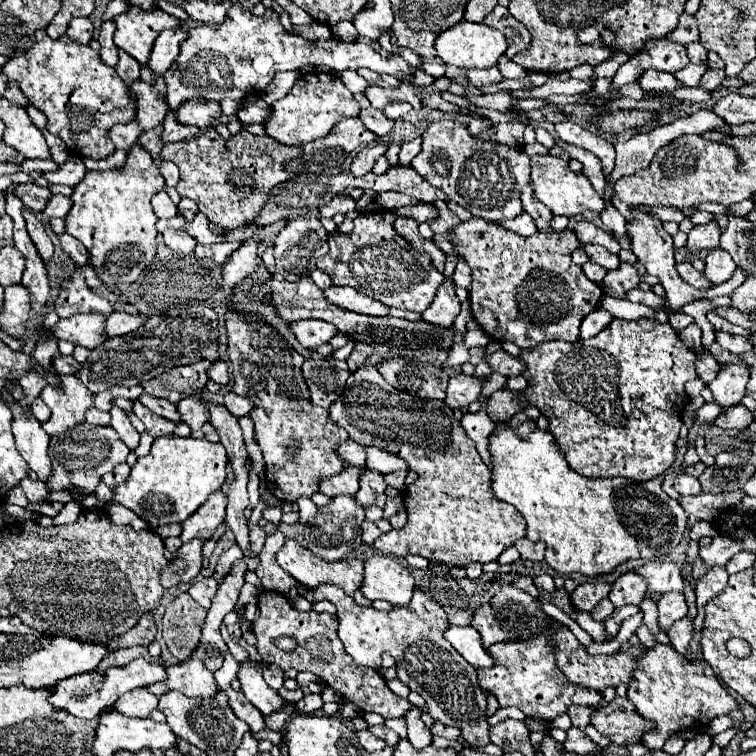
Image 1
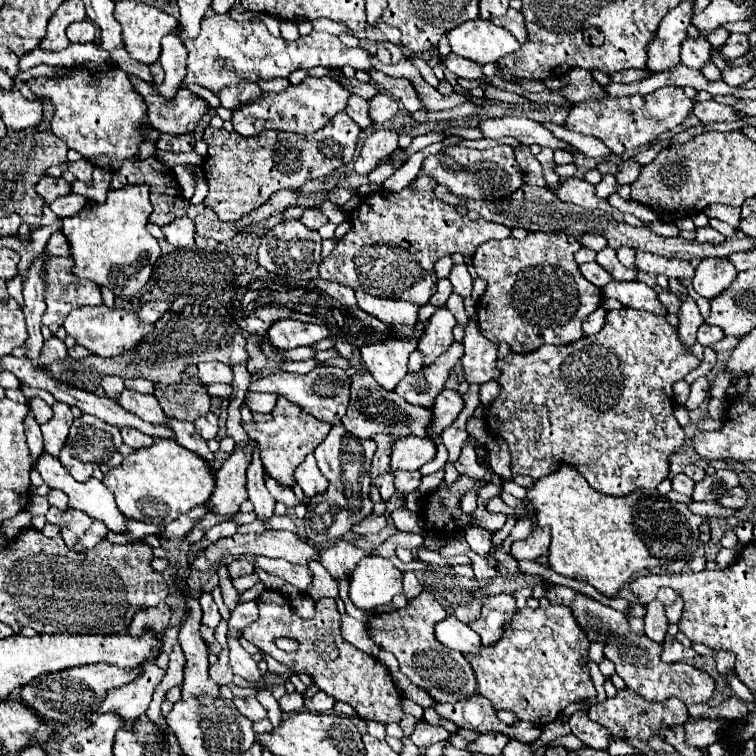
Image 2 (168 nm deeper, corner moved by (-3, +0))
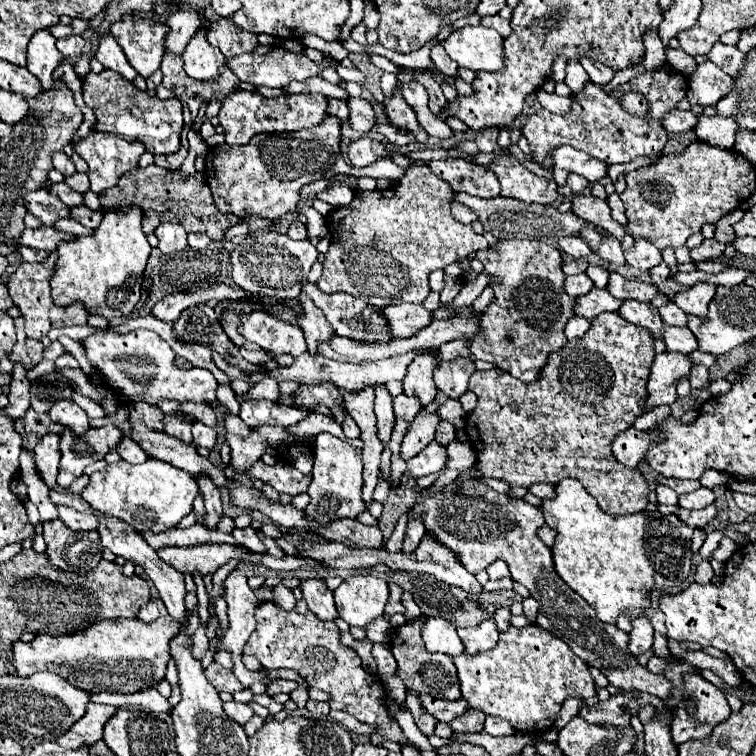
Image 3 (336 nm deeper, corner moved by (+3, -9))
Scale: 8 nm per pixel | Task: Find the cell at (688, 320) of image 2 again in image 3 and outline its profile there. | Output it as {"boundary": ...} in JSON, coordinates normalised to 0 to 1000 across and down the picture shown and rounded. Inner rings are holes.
{"boundary":[[[878,466],[865,474],[862,481],[862,495],[857,503],[857,532],[854,542],[862,542],[865,537],[873,534],[889,534],[897,521],[894,521],[894,508],[899,500],[910,497],[915,487],[915,474],[913,468],[899,468],[899,466]]]}

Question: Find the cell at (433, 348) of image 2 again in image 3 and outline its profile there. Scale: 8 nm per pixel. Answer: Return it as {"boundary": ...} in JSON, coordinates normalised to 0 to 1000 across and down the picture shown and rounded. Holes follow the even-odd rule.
{"boundary":[[[561,466],[553,468],[542,484],[540,495],[534,500],[534,519],[540,524],[553,524],[558,537],[569,534],[577,524],[577,508],[574,508],[574,487],[579,487],[577,466]]]}

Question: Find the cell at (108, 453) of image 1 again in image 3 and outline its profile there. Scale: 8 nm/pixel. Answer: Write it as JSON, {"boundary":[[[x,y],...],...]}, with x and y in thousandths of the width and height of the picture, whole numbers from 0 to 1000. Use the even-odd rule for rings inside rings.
{"boundary":[[[151,561],[132,566],[119,566],[114,577],[98,577],[98,571],[85,569],[79,574],[79,627],[77,640],[93,646],[93,640],[108,630],[111,619],[122,611],[135,608],[143,598],[153,595],[153,587],[161,582],[159,569]]]}

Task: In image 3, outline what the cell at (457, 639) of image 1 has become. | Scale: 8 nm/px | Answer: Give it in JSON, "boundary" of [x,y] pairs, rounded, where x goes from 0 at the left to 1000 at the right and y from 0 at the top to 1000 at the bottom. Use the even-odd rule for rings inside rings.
{"boundary":[[[569,817],[558,831],[558,847],[566,862],[585,862],[593,868],[606,868],[614,862],[603,828],[587,817]]]}

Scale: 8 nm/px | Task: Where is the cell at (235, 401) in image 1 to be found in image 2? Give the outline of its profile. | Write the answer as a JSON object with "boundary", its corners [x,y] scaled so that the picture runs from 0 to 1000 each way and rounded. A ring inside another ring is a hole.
{"boundary":[[[328,520],[323,533],[331,538],[331,544],[357,546],[365,538],[365,522],[362,520]]]}

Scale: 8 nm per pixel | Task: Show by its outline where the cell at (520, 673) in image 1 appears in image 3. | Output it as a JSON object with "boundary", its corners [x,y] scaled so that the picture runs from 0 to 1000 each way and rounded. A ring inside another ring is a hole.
{"boundary":[[[712,828],[680,831],[661,839],[659,852],[638,865],[601,868],[608,913],[622,937],[638,937],[646,947],[672,952],[680,966],[720,971],[733,960],[743,929],[754,921],[778,926],[788,918],[778,881],[751,852]]]}

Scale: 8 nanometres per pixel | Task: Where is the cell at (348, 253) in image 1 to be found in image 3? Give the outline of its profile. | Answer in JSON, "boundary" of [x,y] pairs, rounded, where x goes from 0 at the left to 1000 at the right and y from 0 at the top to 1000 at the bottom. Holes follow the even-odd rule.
{"boundary":[[[566,220],[540,222],[532,238],[511,251],[471,254],[460,272],[444,275],[431,286],[439,323],[418,378],[431,389],[468,389],[500,407],[532,399],[558,402],[569,389],[569,360],[646,328],[638,310],[627,310],[619,296],[598,288],[595,262],[598,249]]]}

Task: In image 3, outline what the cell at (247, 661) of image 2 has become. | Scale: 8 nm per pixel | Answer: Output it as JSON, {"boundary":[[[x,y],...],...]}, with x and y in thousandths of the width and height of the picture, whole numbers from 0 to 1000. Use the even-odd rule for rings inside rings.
{"boundary":[[[310,754],[299,770],[299,796],[302,796],[302,833],[294,841],[294,854],[307,865],[307,892],[320,902],[320,907],[333,907],[339,897],[352,897],[347,889],[331,889],[320,878],[320,857],[328,841],[339,831],[336,807],[341,791],[325,772],[325,762],[317,754]]]}

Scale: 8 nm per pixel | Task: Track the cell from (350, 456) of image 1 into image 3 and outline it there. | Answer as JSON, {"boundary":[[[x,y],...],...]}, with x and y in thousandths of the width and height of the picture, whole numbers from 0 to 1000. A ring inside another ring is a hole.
{"boundary":[[[421,574],[415,590],[413,627],[415,635],[407,646],[410,667],[402,675],[410,688],[437,693],[450,685],[474,685],[479,677],[484,677],[484,664],[479,661],[479,608],[474,593],[439,574]]]}

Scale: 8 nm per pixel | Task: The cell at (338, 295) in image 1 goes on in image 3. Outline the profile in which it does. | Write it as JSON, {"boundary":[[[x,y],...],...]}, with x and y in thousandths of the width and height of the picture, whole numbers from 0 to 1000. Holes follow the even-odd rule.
{"boundary":[[[524,402],[511,405],[503,410],[519,447],[540,447],[548,444],[553,437],[563,434],[571,423],[569,413],[561,405],[550,402]]]}

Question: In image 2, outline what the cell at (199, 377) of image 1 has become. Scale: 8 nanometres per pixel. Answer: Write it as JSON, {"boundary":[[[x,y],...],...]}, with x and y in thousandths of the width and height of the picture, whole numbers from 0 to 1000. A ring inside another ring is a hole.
{"boundary":[[[241,493],[241,501],[243,504],[235,509],[206,509],[204,525],[220,552],[257,560],[278,544],[278,522],[265,507],[251,504],[246,493]]]}

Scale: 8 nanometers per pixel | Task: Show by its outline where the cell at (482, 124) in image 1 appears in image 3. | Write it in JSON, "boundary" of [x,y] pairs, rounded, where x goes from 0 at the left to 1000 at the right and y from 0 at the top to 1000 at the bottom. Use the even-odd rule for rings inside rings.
{"boundary":[[[646,169],[646,172],[640,172],[640,175],[635,175],[632,180],[630,180],[630,190],[632,190],[632,196],[635,196],[635,201],[651,201],[653,196],[659,196],[659,190],[656,190],[656,183],[659,183],[659,175],[661,172],[651,172],[651,169]]]}

